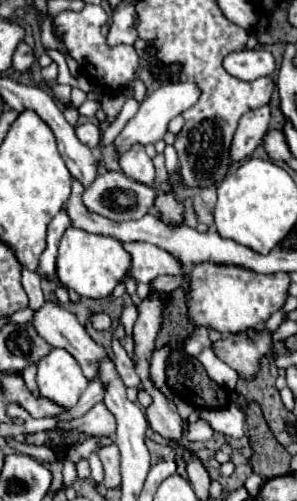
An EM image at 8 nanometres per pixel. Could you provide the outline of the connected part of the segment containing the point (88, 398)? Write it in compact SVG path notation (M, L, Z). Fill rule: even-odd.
M91 381L87 385L87 391L81 395L79 403L71 411L67 411L65 415L61 415L61 419L71 419L71 417L77 417L77 415L87 413L95 403L101 403L103 401L103 395L105 395L105 383Z

